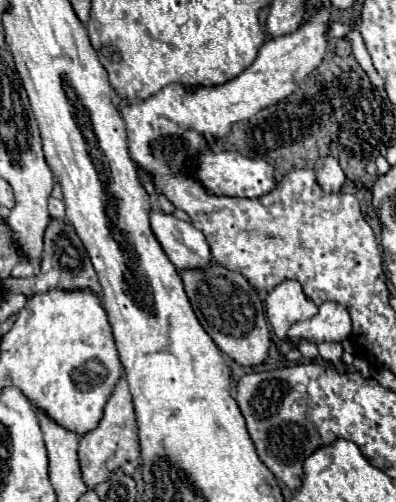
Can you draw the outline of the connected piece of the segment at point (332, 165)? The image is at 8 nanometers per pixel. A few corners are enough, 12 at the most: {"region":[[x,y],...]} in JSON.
{"region":[[320,158],[314,166],[320,188],[340,192],[344,172],[336,158]]}

